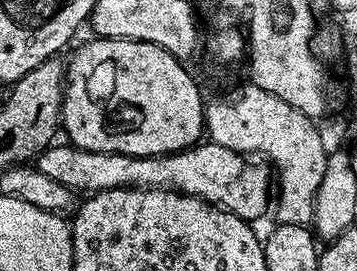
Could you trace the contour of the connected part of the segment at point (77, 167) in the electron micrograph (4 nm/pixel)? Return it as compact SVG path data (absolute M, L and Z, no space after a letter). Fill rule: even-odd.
M206 140L188 150L180 150L177 154L163 154L152 158L133 158L127 154L109 154L108 152L88 152L73 144L58 146L52 144L42 151L36 159L36 165L44 176L52 176L59 184L64 184L75 192L97 192L99 190L124 190L127 188L149 188L152 190L177 190L179 194L192 194L203 198L212 206L221 206L230 210L246 222L257 223L257 218L266 214L266 209L272 206L272 170L265 161L250 162L247 155L224 148L220 144Z

